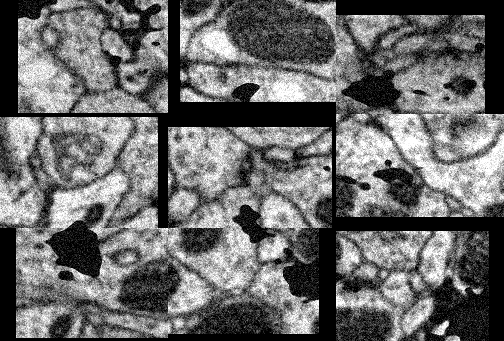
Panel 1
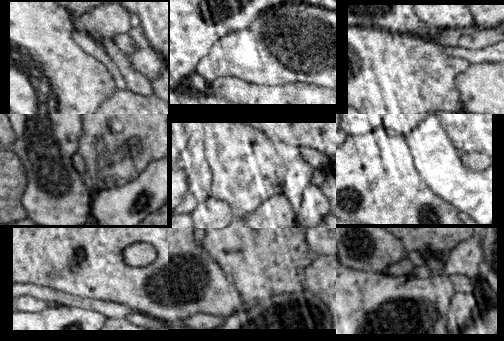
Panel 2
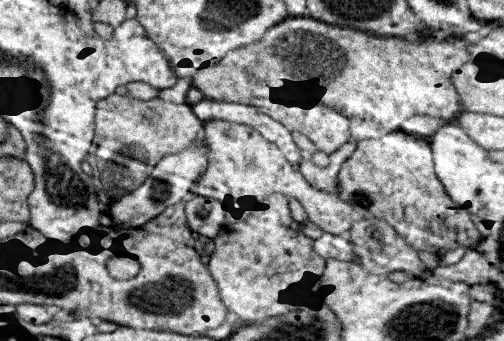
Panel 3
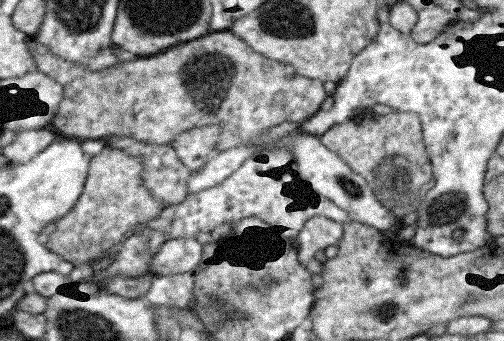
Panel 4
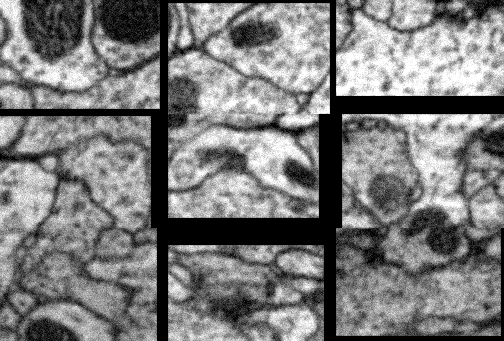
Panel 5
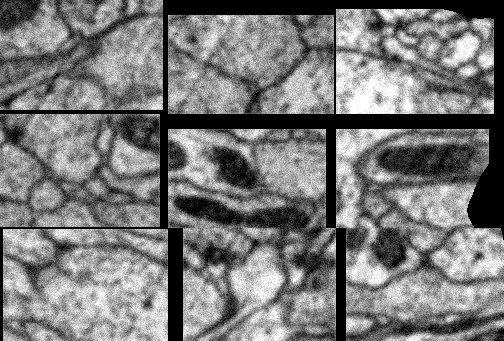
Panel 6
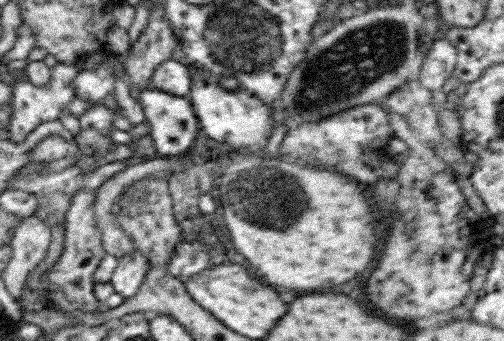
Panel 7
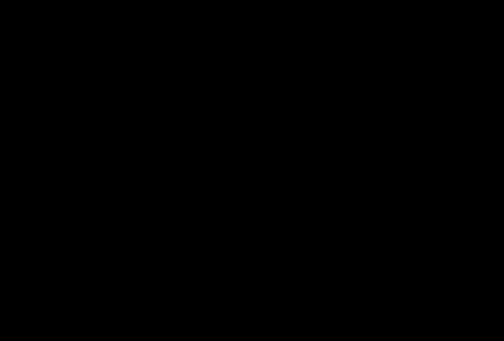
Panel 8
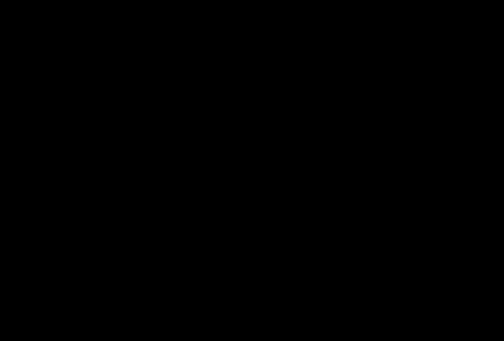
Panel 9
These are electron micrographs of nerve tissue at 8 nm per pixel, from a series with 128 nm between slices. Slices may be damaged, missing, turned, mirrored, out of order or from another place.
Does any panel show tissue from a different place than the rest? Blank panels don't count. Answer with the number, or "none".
7

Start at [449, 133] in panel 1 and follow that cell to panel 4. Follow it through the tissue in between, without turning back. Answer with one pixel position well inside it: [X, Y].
[28, 143]

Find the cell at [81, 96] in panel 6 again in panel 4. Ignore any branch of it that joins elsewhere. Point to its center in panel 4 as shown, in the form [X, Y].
[166, 178]

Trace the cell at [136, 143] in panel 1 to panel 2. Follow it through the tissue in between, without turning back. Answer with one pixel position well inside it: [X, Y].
[193, 159]

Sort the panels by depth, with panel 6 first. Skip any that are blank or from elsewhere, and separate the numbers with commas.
6, 5, 4, 3, 2, 1

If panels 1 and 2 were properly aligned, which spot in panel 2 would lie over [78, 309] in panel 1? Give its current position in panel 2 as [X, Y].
[98, 303]

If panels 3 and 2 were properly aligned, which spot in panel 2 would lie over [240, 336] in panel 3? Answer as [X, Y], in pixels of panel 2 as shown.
[239, 323]

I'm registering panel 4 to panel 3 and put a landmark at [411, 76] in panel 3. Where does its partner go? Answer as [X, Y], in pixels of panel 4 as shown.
[113, 89]

